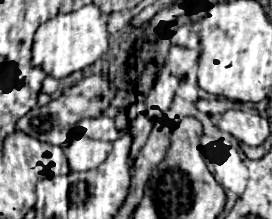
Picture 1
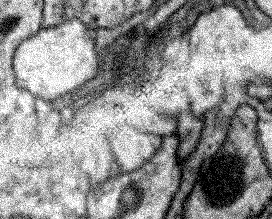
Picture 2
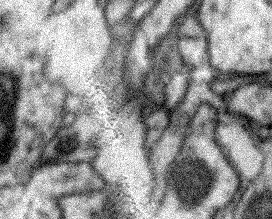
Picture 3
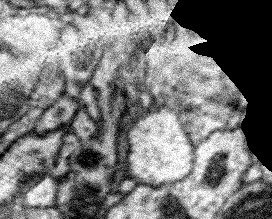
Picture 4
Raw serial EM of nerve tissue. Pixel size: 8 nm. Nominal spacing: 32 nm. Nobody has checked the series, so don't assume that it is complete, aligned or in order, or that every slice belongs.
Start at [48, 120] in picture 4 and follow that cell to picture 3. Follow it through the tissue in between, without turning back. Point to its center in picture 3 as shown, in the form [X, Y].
[157, 122]

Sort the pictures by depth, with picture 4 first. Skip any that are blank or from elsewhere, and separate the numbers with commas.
4, 2, 1, 3

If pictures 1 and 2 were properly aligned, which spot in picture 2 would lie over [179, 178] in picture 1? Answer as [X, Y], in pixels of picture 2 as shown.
[231, 165]

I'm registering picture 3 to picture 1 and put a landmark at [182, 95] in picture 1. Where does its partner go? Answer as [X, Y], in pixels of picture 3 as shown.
[199, 78]

